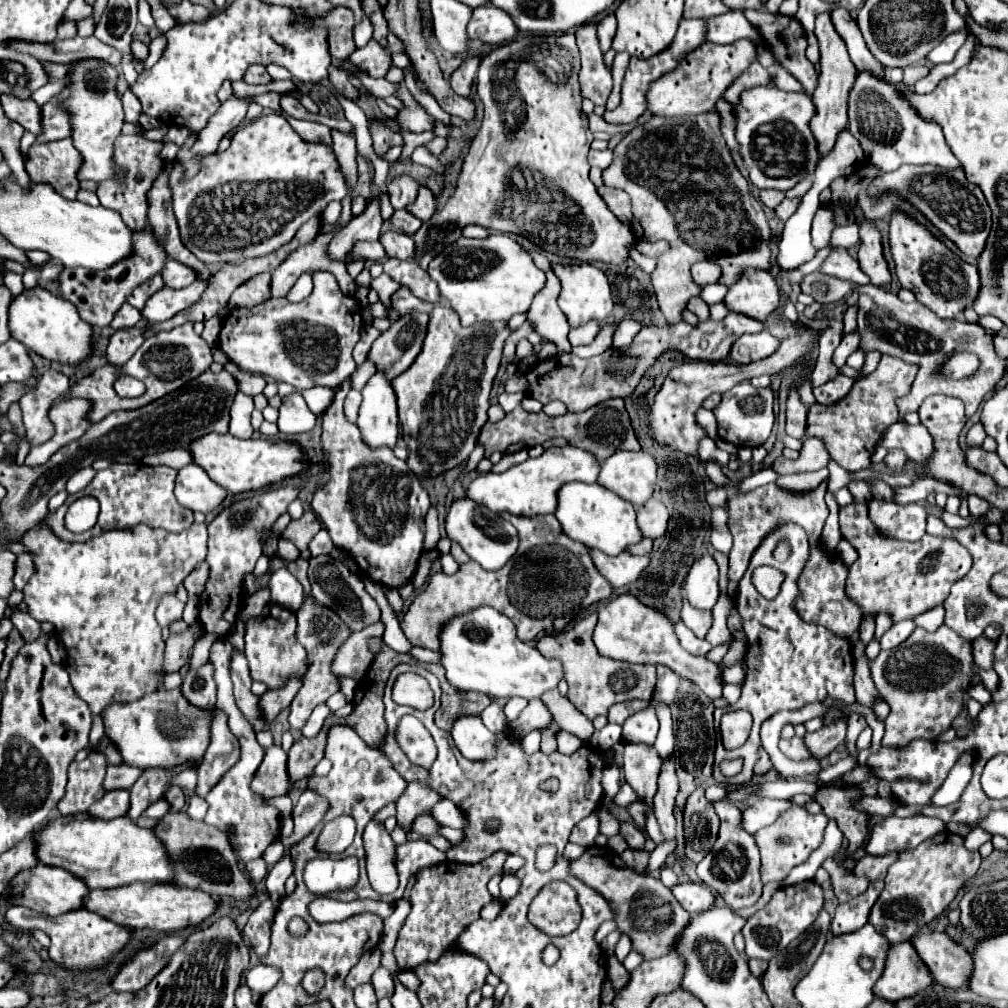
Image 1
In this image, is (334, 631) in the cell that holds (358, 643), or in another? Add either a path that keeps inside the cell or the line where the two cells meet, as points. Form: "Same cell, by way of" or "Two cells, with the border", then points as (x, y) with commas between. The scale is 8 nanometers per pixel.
Two cells, with the border (339, 676), (334, 673), (332, 663), (340, 647), (352, 636), (353, 632)

